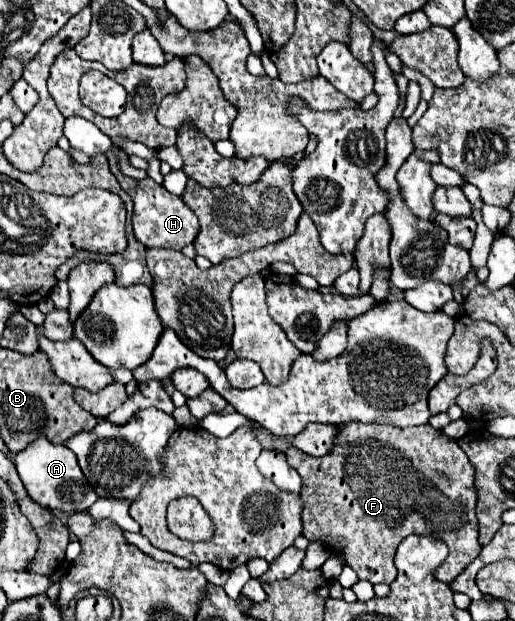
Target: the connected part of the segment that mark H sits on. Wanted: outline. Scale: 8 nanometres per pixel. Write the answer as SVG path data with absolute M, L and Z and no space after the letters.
M109 156L109 166L115 178L119 180L121 188L133 198L135 212L133 212L133 234L145 248L171 248L171 250L183 250L183 246L191 244L199 232L199 220L197 216L183 204L181 198L169 194L163 186L153 182L151 178L145 180L133 180L117 168L117 156Z

